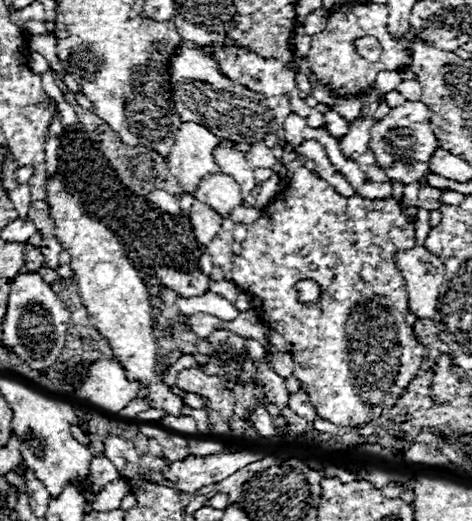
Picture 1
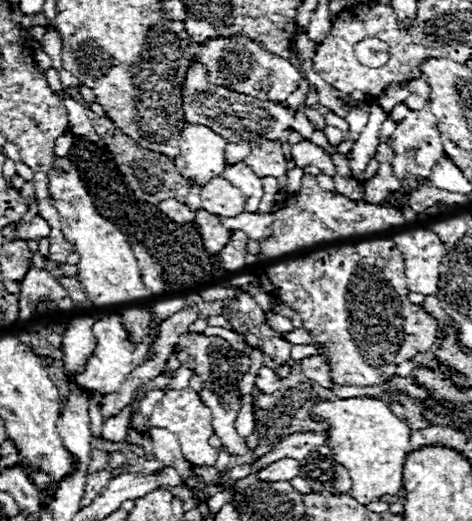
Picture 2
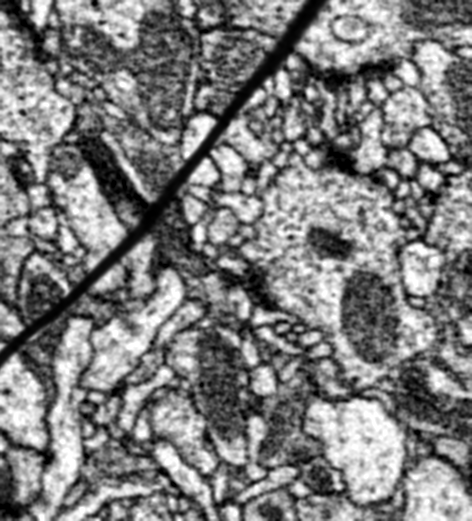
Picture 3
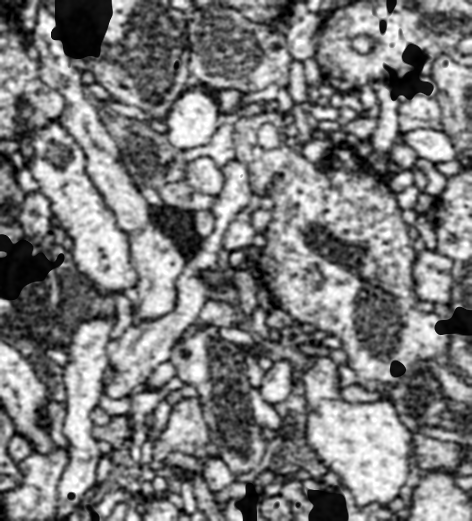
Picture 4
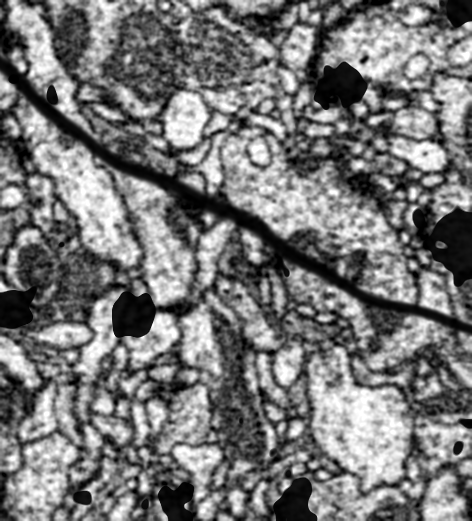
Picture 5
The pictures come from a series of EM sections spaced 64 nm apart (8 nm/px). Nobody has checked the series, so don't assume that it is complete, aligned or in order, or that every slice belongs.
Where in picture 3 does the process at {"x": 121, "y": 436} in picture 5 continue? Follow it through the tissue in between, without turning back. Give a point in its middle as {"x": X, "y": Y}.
{"x": 106, "y": 415}

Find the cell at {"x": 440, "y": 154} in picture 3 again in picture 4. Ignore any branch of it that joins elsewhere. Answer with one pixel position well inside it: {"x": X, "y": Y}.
{"x": 433, "y": 145}

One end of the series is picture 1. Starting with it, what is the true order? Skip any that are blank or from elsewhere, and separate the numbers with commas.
1, 2, 3, 4, 5

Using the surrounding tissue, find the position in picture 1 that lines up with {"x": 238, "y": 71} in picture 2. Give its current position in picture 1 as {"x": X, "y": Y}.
{"x": 232, "y": 67}

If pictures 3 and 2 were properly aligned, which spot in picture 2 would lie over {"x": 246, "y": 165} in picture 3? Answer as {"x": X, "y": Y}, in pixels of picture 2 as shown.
{"x": 261, "y": 189}

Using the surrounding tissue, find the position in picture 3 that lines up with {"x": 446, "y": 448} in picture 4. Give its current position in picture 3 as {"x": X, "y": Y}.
{"x": 439, "y": 443}

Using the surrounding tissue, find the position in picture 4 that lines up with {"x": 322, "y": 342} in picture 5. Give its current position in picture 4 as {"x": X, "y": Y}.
{"x": 316, "y": 354}

